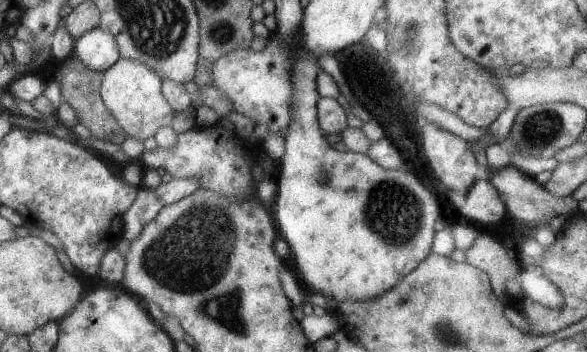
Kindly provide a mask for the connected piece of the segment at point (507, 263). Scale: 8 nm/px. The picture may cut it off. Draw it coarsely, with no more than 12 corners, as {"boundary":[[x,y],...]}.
{"boundary":[[480,232],[465,263],[483,271],[493,294],[507,300],[503,283],[518,272],[518,258]]}

